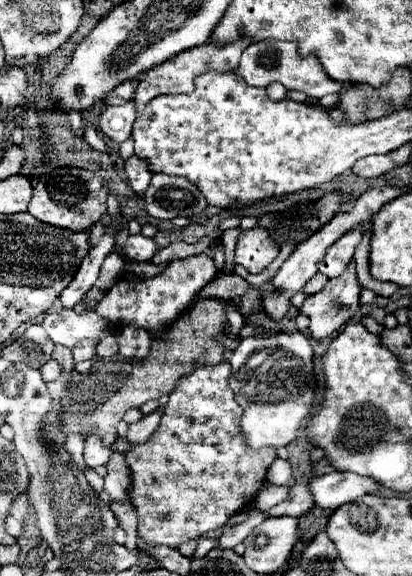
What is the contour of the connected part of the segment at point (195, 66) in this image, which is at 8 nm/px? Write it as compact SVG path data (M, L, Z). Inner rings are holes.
M236 41L236 43L230 43L230 45L214 45L214 43L208 43L208 45L200 45L200 47L192 47L192 49L186 49L178 55L174 55L172 59L164 61L162 65L156 65L154 69L146 71L140 81L138 81L138 87L136 87L136 93L134 93L134 101L136 101L136 113L144 109L144 105L162 95L162 93L192 93L194 89L194 77L206 73L206 71L218 71L218 73L224 73L224 71L234 71L238 61L240 61L240 53L244 51L244 47L248 47L250 41Z

